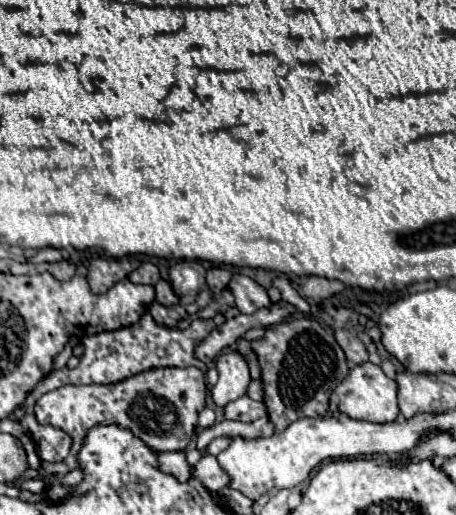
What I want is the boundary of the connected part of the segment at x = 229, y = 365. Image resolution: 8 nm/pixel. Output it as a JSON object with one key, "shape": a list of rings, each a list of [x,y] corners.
{"shape":[[[240,351],[222,353],[216,361],[218,369],[218,383],[212,387],[212,399],[216,405],[224,407],[226,403],[244,397],[248,383],[250,383],[250,371],[248,361]]]}

